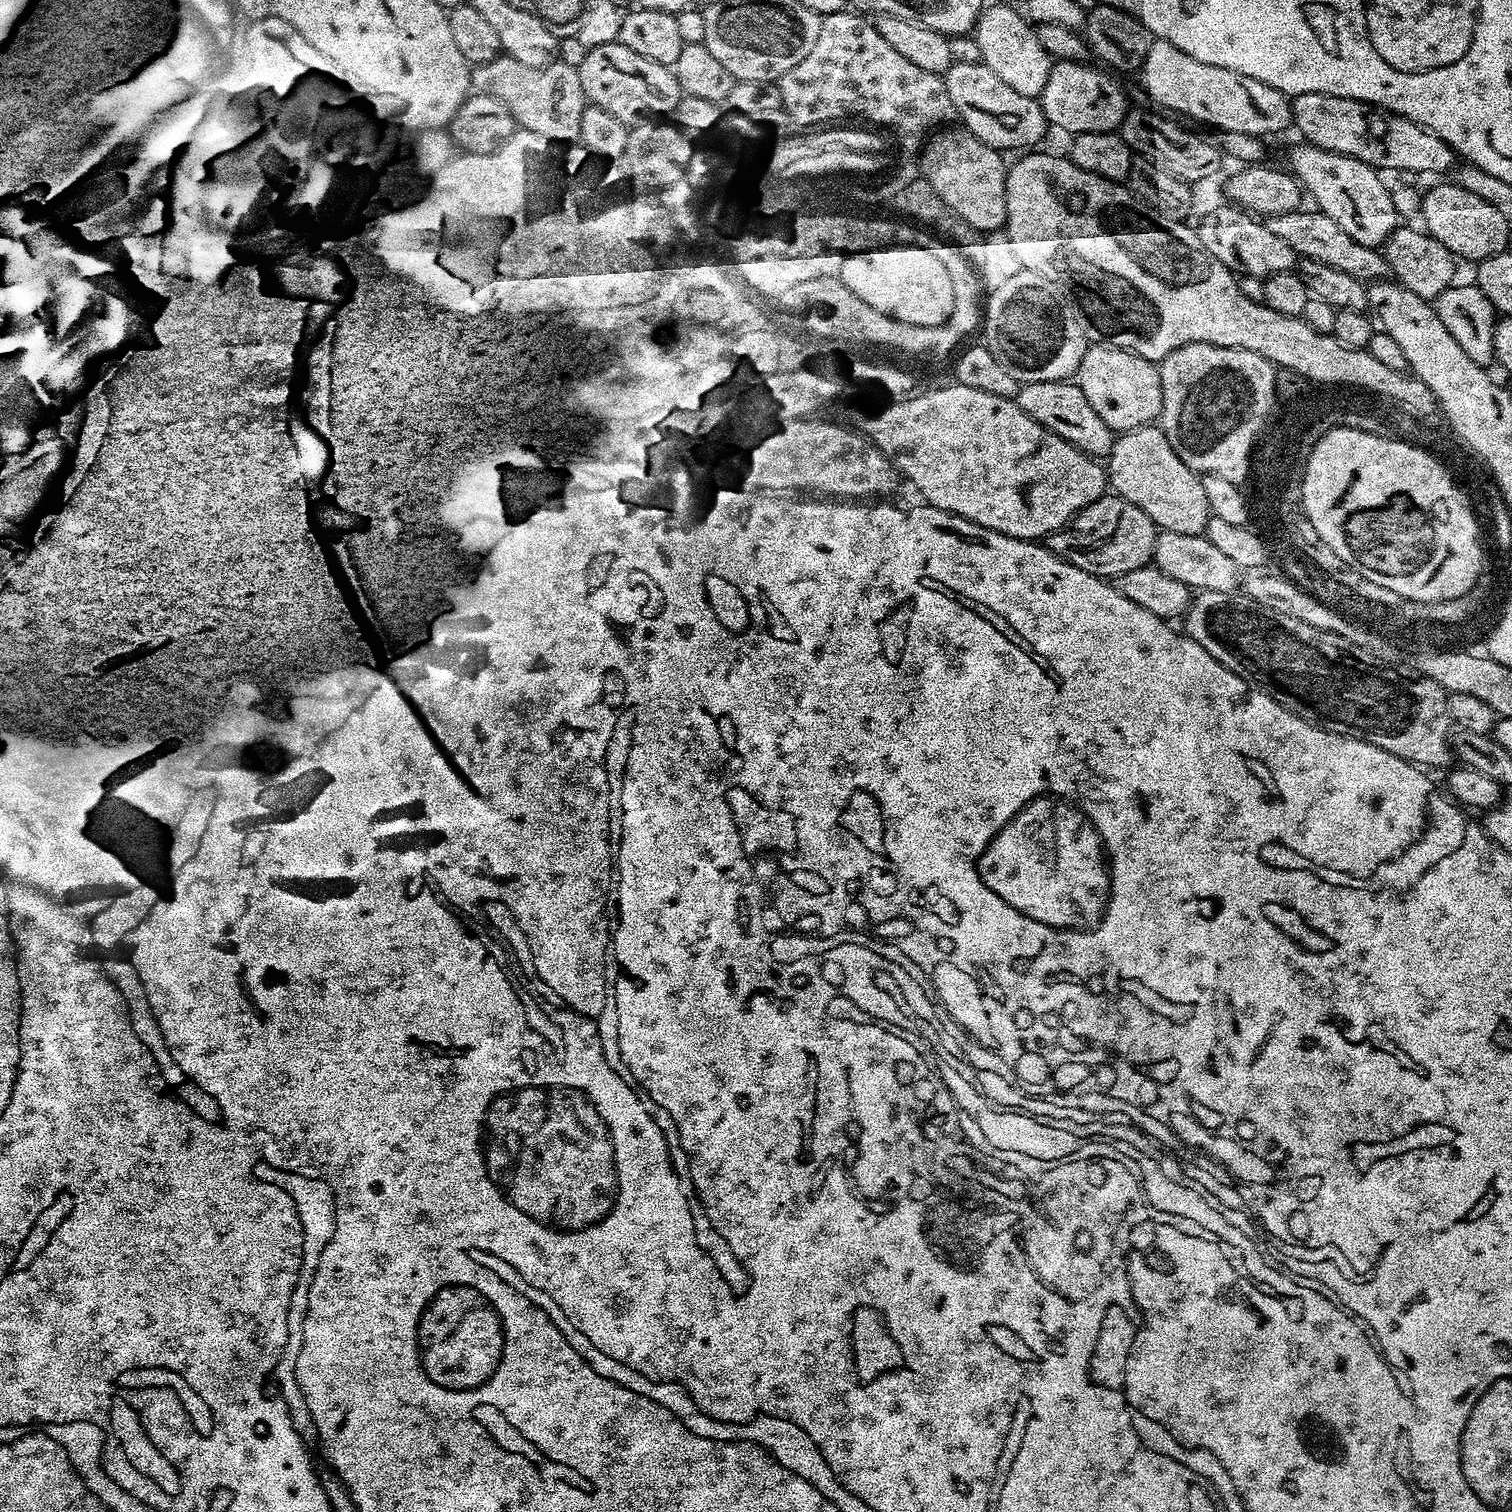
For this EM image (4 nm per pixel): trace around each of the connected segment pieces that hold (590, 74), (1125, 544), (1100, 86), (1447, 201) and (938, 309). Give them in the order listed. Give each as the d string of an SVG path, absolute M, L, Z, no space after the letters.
M619 42L587 49L578 71L585 101L606 110L606 114L614 114L614 118L629 126L649 118L667 117L667 112L675 113L682 99L678 78L669 65L650 62L650 58L634 54L630 46Z
M1105 494L1090 502L1090 506L1083 508L1057 532L1051 532L1046 537L1046 547L1062 558L1062 562L1070 562L1070 566L1078 566L1078 570L1086 570L1086 574L1114 578L1153 563L1157 535L1156 523L1146 510L1138 510L1134 502L1126 502L1121 496Z
M1079 60L1053 63L1050 78L1046 78L1046 86L1038 97L1044 116L1053 129L1061 128L1067 134L1111 132L1119 129L1126 111L1124 92L1115 80L1115 75L1109 74L1103 67L1091 68L1090 65L1091 63Z
M1455 182L1436 184L1429 192L1423 193L1423 198L1420 211L1423 227L1461 261L1479 262L1509 251L1510 221L1502 218L1502 213L1495 206L1490 206L1486 198L1478 198L1478 194L1470 194L1470 190L1462 190L1462 186Z
M894 244L891 248L855 252L845 257L838 275L866 306L874 306L874 310L898 318L898 322L938 326L946 323L954 310L955 284L949 271L930 250L916 244Z

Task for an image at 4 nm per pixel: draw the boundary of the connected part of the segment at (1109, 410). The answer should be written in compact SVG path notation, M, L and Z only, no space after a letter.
M1107 344L1088 346L1084 349L1084 357L1080 363L1078 383L1082 394L1086 394L1086 402L1094 406L1094 414L1110 426L1113 433L1129 432L1135 428L1146 428L1155 425L1160 419L1162 410L1162 378L1159 367L1153 361L1142 358L1133 352L1121 348L1109 348Z

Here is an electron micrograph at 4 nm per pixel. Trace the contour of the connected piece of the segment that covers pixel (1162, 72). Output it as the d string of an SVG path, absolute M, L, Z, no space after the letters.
M1153 39L1138 73L1144 92L1161 109L1177 117L1189 116L1200 124L1209 124L1212 130L1225 132L1238 130L1238 134L1250 134L1257 138L1276 136L1293 127L1292 101L1285 93L1270 87L1258 78L1226 70L1226 66L1210 66L1210 62L1198 62L1190 58L1186 50L1178 50L1165 40Z

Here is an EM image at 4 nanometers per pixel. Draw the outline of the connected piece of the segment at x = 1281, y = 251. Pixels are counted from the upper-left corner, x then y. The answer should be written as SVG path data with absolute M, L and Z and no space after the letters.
M1227 206L1228 208L1212 208L1200 220L1200 225L1195 225L1194 231L1197 238L1202 242L1202 246L1211 256L1218 258L1218 262L1222 262L1226 267L1239 270L1246 276L1273 276L1274 274L1282 274L1283 272L1291 272L1298 263L1298 257L1294 250L1290 250L1290 246L1286 246L1286 242L1282 242L1282 238L1277 238L1274 234L1270 234L1267 223L1261 222L1255 215L1249 214L1235 206Z

